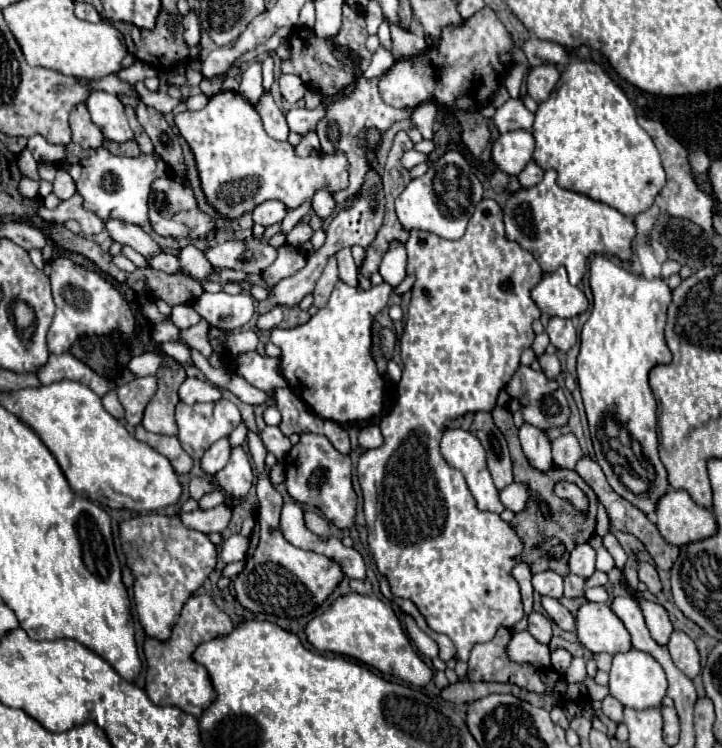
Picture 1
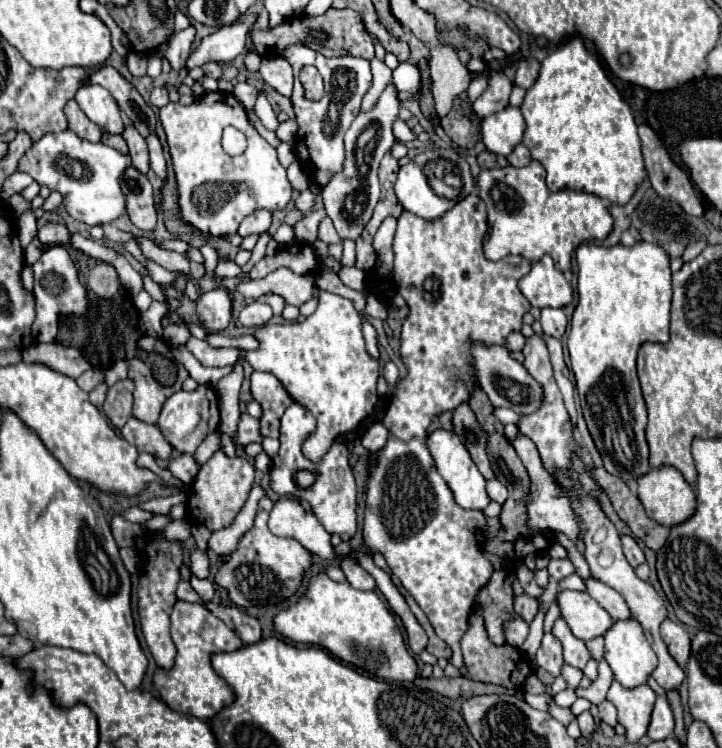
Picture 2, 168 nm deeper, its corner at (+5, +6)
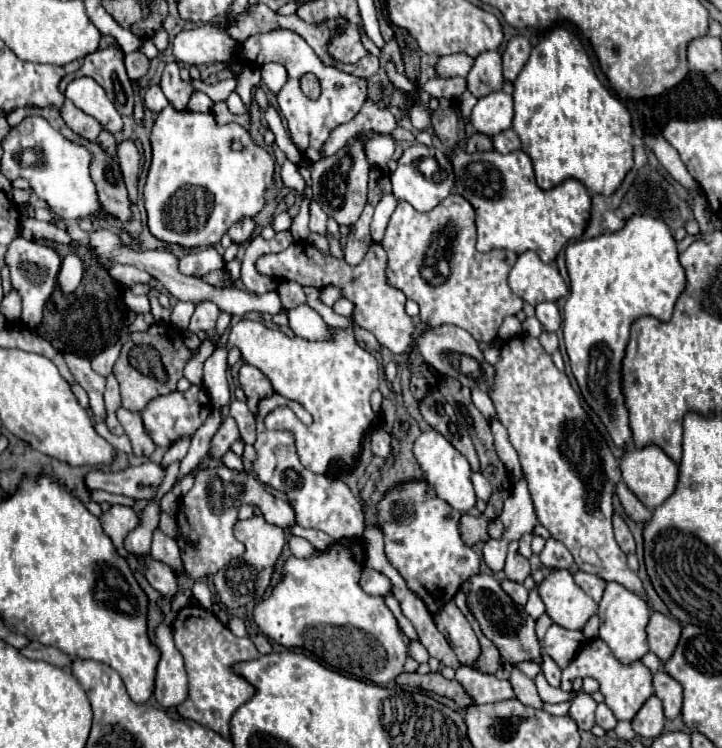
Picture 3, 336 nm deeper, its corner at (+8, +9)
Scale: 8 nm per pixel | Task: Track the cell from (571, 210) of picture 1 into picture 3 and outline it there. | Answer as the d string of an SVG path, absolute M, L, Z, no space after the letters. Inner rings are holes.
M458 149L450 155L450 161L456 173L456 193L464 195L476 211L476 249L480 253L510 249L520 255L532 249L544 263L552 263L560 249L570 239L580 237L588 227L592 207L588 189L576 179L566 179L550 191L540 189L534 179L532 161L524 151L512 151L508 155L498 151L470 155Z

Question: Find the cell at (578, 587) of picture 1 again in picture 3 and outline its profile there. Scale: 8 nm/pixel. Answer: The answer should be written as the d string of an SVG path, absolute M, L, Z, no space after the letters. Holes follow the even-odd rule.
M548 539L546 547L540 553L540 561L550 569L568 569L574 563L572 553L556 539Z

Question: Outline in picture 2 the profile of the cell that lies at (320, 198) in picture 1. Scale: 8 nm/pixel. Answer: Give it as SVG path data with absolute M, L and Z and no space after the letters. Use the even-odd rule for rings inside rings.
M303 190L297 200L295 200L295 208L299 208L303 214L311 210L311 206L315 204L315 194L311 190Z

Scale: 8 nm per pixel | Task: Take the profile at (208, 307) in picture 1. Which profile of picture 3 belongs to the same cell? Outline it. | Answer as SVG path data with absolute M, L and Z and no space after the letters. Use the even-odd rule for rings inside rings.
M202 301L202 303L198 303L198 305L196 305L196 311L194 311L194 315L192 315L192 321L190 321L188 331L192 331L192 333L196 333L196 331L212 333L214 327L216 327L218 315L220 315L220 309L218 309L212 301Z

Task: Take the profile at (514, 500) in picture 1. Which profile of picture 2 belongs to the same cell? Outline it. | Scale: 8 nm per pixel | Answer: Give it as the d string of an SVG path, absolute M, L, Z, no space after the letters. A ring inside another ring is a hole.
M495 478L487 480L487 494L489 494L491 500L495 500L499 504L503 504L507 500L507 488L499 480L495 480Z

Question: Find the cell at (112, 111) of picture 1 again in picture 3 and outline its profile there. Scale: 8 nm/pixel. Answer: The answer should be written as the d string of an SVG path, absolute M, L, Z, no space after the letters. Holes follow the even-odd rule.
M92 77L74 79L66 87L66 97L84 113L92 115L106 131L116 133L122 129L122 117L106 97L104 89Z

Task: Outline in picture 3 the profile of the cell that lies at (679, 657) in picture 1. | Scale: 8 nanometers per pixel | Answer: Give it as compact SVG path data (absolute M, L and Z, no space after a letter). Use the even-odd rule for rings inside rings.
M654 611L646 631L648 631L650 651L656 653L662 663L666 663L678 645L678 639L682 635L682 625L676 619Z

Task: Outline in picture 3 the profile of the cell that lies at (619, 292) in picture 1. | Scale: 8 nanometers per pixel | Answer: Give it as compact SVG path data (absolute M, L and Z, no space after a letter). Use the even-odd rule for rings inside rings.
M634 215L626 221L624 229L616 233L606 233L600 237L570 243L566 247L566 267L570 275L570 297L564 305L564 343L570 357L572 375L578 381L584 401L606 425L614 445L626 451L632 441L632 433L630 433L626 399L622 393L622 359L626 355L630 327L634 325L634 321L652 315L662 323L666 323L672 317L674 303L686 283L684 269L678 261L676 241L664 221Z

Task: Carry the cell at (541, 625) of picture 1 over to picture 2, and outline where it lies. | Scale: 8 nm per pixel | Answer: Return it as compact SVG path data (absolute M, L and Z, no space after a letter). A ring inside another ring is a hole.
M521 594L521 596L515 596L513 598L513 610L517 616L521 616L525 622L531 622L539 610L539 604L537 604L537 598L533 596L527 596L527 594Z

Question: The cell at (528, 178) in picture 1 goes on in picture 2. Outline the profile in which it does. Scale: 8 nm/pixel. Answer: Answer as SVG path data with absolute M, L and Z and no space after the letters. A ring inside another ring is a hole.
M517 144L513 148L513 152L507 156L507 160L509 160L511 166L525 166L525 164L531 162L531 156L529 156L529 150L523 144Z

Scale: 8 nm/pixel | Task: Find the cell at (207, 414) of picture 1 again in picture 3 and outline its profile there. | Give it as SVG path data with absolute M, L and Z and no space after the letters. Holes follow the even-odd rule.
M192 385L188 391L174 391L162 397L156 397L154 401L150 401L146 405L146 409L142 411L142 421L144 427L148 431L148 435L152 437L152 441L158 447L170 447L172 443L176 443L182 437L192 437L196 433L196 429L206 421L206 417L210 415L210 399L204 391L202 385Z

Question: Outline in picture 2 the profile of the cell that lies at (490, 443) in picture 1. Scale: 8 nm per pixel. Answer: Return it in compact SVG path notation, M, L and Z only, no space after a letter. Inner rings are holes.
M459 404L457 410L453 410L453 430L455 434L461 438L461 442L465 444L465 448L469 450L473 462L477 464L479 472L483 474L483 478L491 480L493 478L493 470L489 468L489 458L485 452L485 434L481 432L477 418L473 416L473 410L469 408L469 404Z

